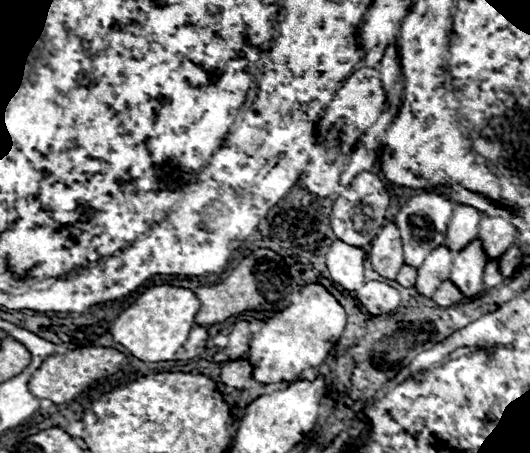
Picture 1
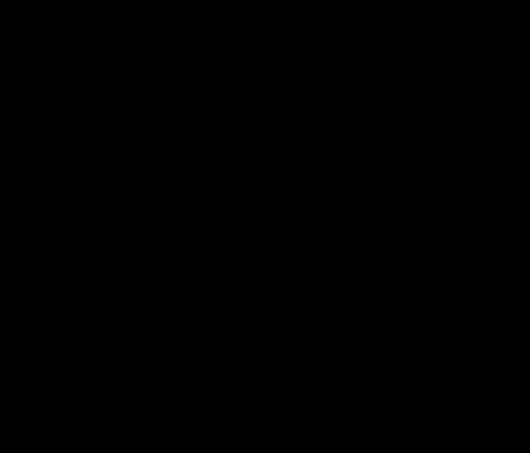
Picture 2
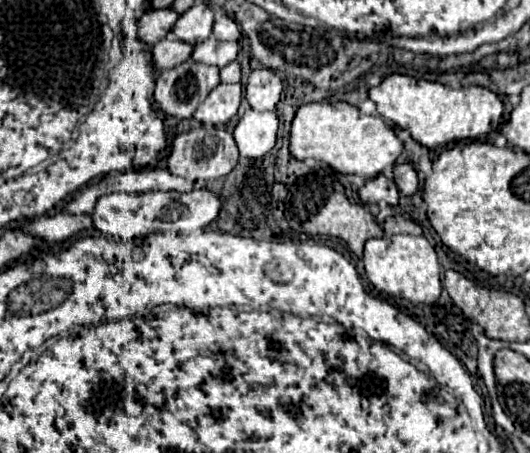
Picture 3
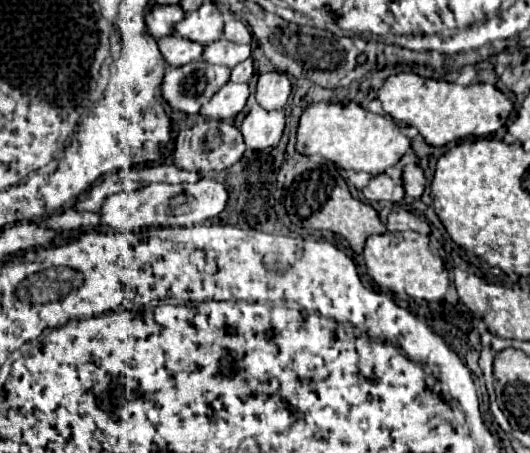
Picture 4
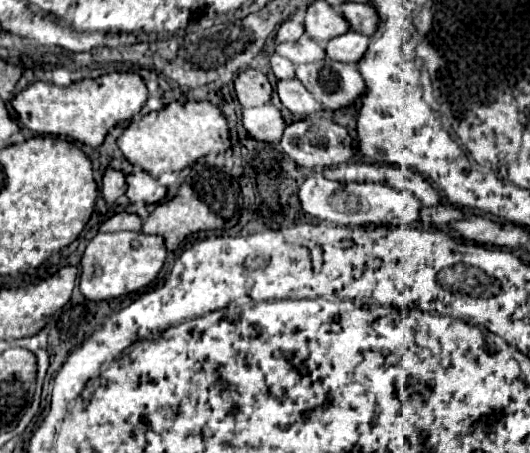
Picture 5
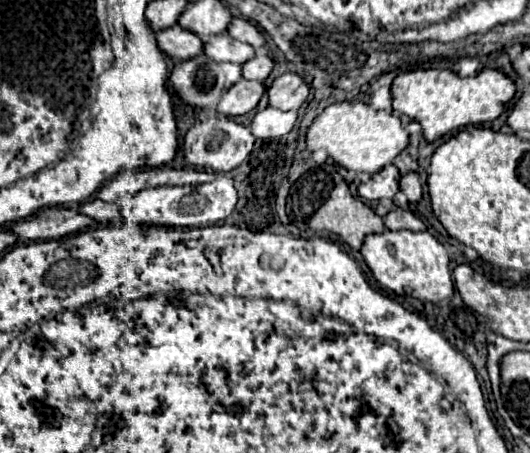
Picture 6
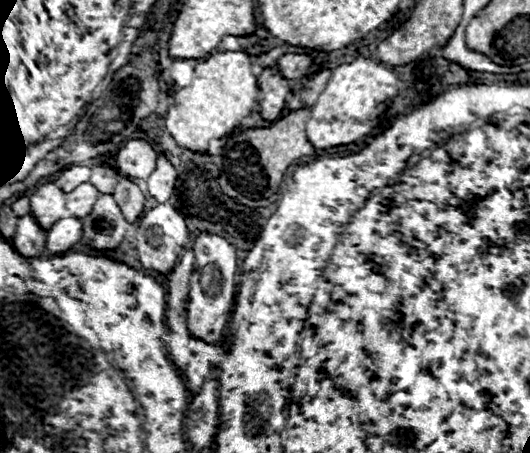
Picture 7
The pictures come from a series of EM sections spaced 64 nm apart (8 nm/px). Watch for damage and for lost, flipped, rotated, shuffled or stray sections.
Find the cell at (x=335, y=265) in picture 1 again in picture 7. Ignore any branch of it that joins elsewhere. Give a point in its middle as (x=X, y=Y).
(x=163, y=184)

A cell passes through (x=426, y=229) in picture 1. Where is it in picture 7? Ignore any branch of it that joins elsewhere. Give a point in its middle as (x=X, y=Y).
(x=104, y=228)

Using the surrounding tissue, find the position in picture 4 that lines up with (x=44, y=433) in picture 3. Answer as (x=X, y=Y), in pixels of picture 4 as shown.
(x=41, y=430)

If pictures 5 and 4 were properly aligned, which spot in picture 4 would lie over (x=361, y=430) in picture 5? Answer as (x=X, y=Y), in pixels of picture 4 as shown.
(x=168, y=430)

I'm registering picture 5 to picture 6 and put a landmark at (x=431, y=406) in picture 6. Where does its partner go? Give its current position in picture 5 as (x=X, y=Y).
(x=102, y=402)

